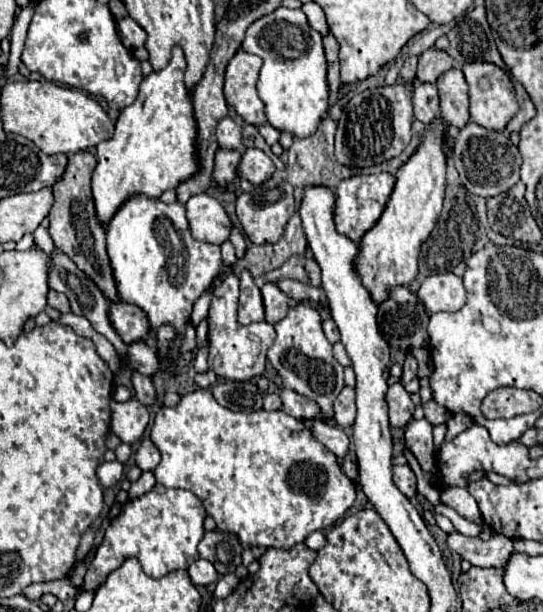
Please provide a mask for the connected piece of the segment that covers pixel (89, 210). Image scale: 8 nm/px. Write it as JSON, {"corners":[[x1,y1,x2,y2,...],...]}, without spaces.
{"corners":[[79,152,79,154,69,156,69,166,67,166,67,172,63,174,63,180,53,186,55,204,49,212,49,220,51,220,49,234,55,246,61,252,65,252,77,264,77,268,83,270,97,284,97,288,105,294,105,298,117,304,121,302,121,298,119,298,113,270,109,264,109,256,105,250,105,234,99,234,101,224,95,212,93,194,91,194,91,174,95,166,97,166,97,160,91,152]]}

